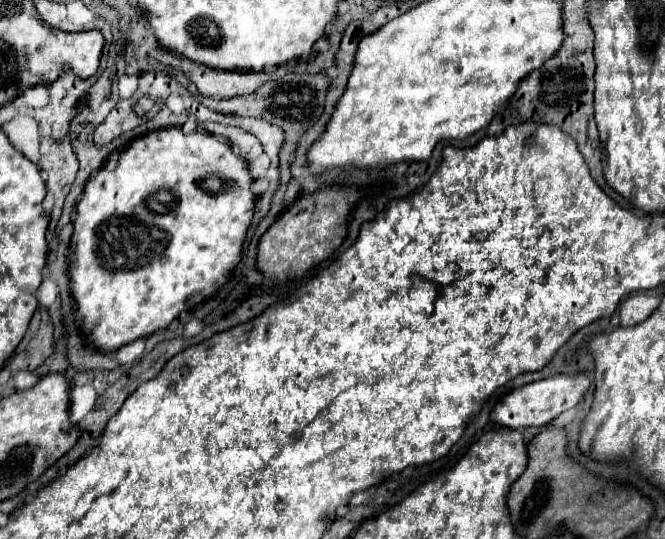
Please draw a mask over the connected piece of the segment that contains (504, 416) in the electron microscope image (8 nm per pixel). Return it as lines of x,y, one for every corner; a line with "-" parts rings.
561,374
561,376
551,376
545,380
531,382
525,386
517,386
499,398
499,402
491,410
491,420
513,430
525,430
529,426
545,426
561,412
577,406
583,394
587,392
587,388
589,388
587,374
575,374
575,376

